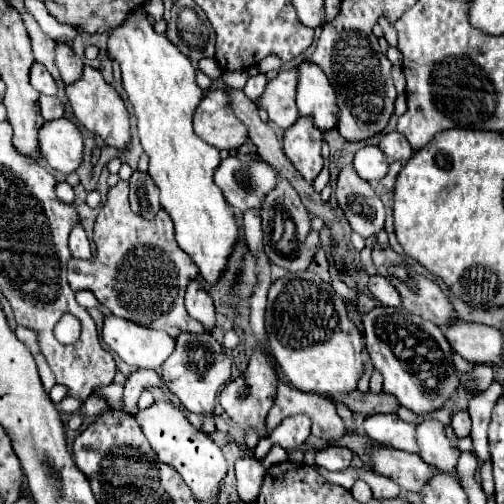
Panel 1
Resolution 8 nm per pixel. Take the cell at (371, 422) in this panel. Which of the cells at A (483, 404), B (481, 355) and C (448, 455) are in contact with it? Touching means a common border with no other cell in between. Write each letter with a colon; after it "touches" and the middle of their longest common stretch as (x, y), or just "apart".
A: apart
B: apart
C: touches (416, 440)

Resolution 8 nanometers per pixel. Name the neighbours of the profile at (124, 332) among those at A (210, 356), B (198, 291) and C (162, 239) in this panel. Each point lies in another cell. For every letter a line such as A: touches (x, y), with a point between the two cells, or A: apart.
A: touches (170, 354)
B: apart
C: touches (140, 324)

